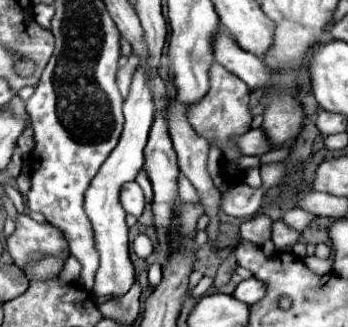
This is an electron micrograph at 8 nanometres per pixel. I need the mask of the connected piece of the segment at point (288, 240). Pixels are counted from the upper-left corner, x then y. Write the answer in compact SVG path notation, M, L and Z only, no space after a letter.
M275 221L275 223L271 225L271 241L273 241L273 245L275 245L279 251L281 251L283 247L295 245L297 239L299 239L299 231L289 229L283 221Z

